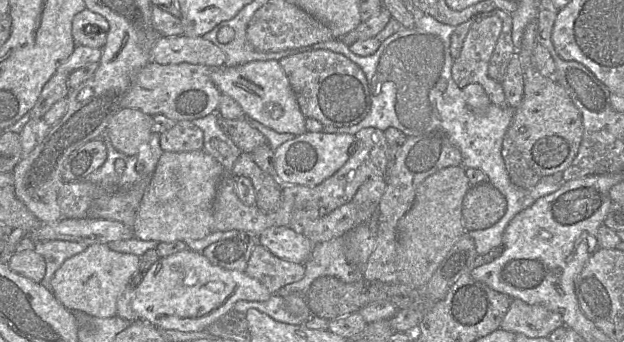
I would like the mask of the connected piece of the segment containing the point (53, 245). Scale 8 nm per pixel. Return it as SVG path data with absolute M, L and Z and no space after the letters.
M64 240L36 241L35 251L40 254L46 264L45 276L41 284L51 291L51 281L56 271L70 257L83 252L95 241L72 242Z

